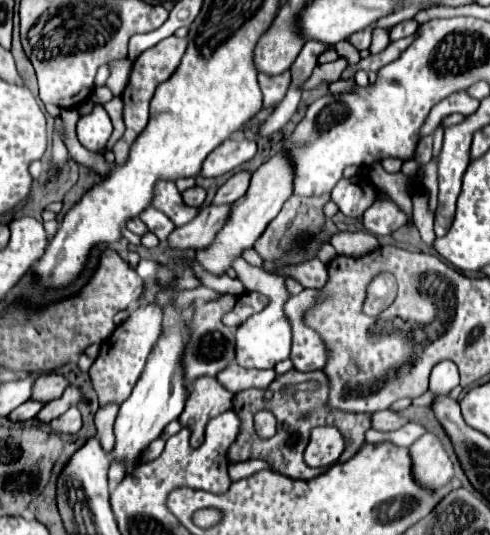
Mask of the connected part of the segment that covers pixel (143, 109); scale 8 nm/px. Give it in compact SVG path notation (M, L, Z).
M169 36L165 40L161 40L157 46L145 50L135 62L133 62L133 70L131 70L131 78L129 78L129 84L125 86L123 94L121 94L121 100L125 104L123 108L123 120L125 120L125 134L117 140L117 144L113 146L113 154L115 154L115 162L117 164L123 164L127 160L127 152L129 152L129 146L131 142L139 136L139 132L147 126L147 118L149 118L149 102L153 98L153 92L155 88L165 82L179 66L185 50L187 50L187 38L179 38L179 36Z

